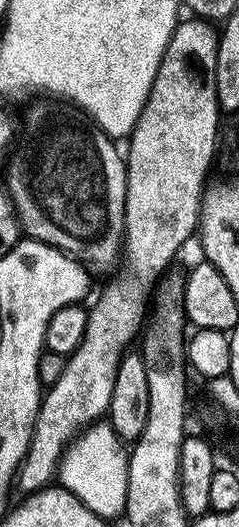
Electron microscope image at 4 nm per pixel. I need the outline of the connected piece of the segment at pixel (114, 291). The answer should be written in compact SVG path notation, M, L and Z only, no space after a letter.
M180 21L173 40L169 40L169 48L165 52L165 60L161 60L161 68L157 72L153 92L137 120L135 131L131 133L129 139L131 151L126 151L125 154L127 163L125 261L115 278L119 279L104 292L103 299L95 307L90 307L87 335L79 350L70 356L63 375L56 380L55 390L46 391L43 407L39 410L39 419L35 425L35 435L33 444L29 448L29 456L19 469L17 486L18 489L24 490L24 495L30 496L48 489L58 479L63 455L71 447L72 442L84 430L102 423L110 415L119 369L125 355L132 349L131 341L138 336L139 329L141 334L148 321L147 300L151 296L151 289L154 288L155 281L170 268L171 261L182 252L183 245L194 234L196 237L200 229L203 217L203 195L207 193L209 185L207 177L211 174L211 165L215 162L215 149L219 146L221 111L217 96L217 52L221 34L210 22L190 21Z

